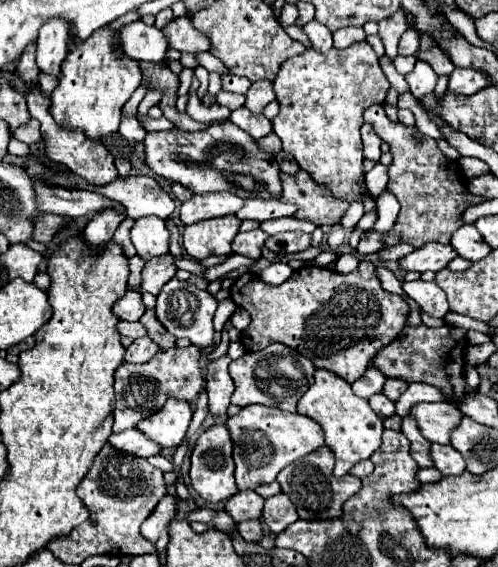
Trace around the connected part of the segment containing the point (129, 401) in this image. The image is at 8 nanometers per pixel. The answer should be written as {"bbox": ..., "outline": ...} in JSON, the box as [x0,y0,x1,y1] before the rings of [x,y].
{"bbox":[113,346,205,432],"outline":[[[187,346],[187,348],[159,350],[145,364],[123,362],[115,372],[117,406],[113,412],[113,416],[115,416],[113,432],[123,432],[127,428],[133,428],[137,424],[137,420],[147,418],[147,416],[155,414],[157,410],[161,410],[169,398],[181,398],[187,402],[195,400],[205,386],[203,372],[199,368],[199,360],[201,360],[201,350],[197,346]]]}

